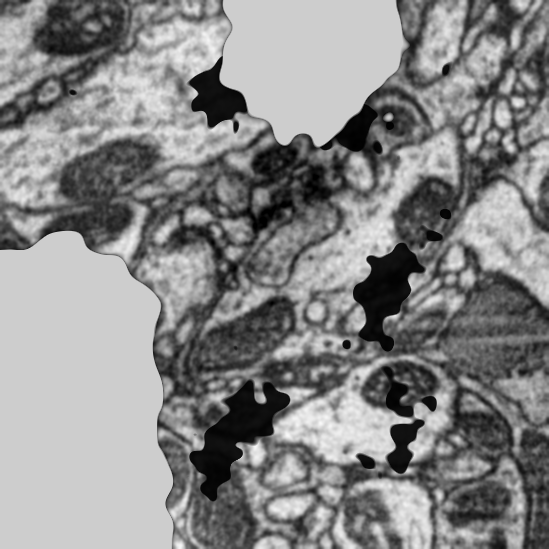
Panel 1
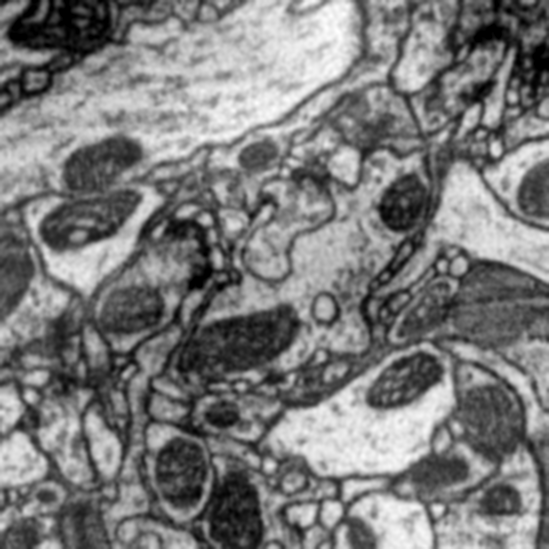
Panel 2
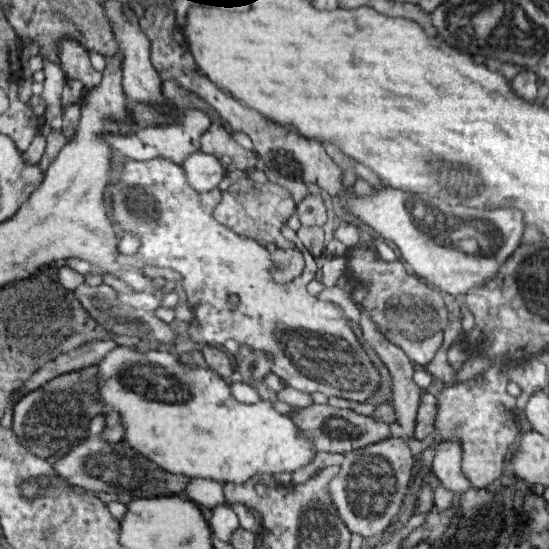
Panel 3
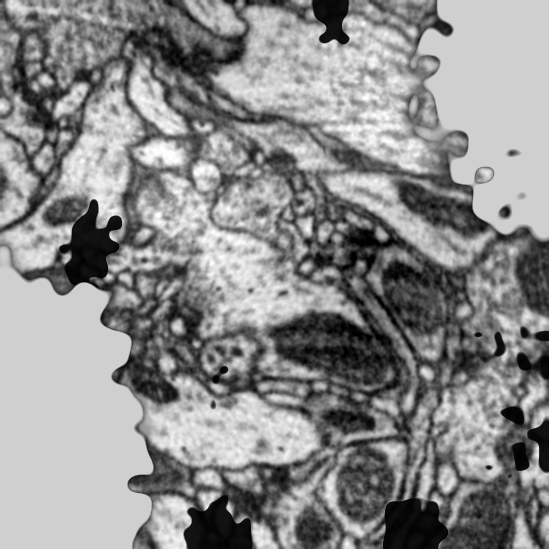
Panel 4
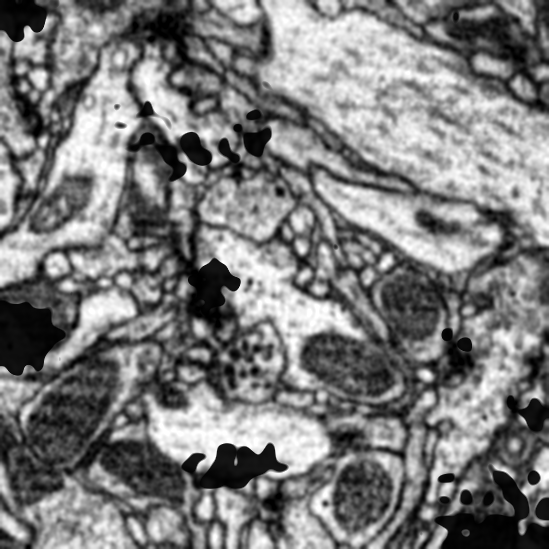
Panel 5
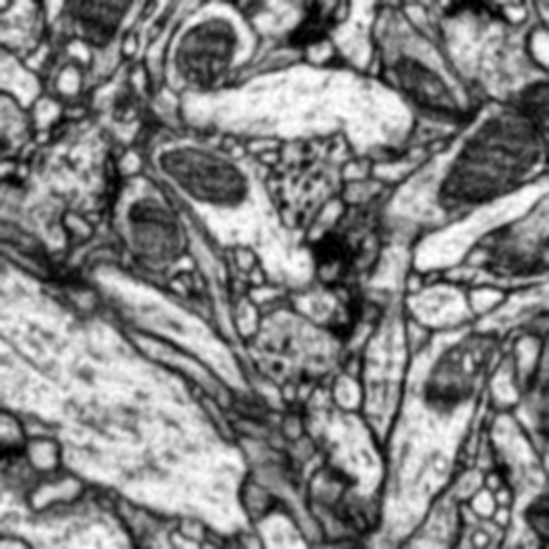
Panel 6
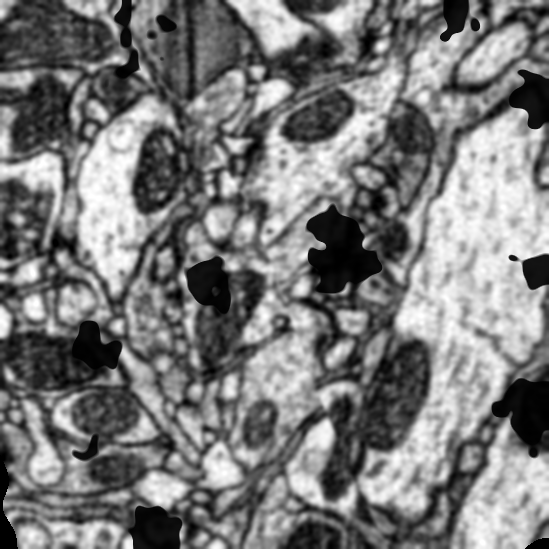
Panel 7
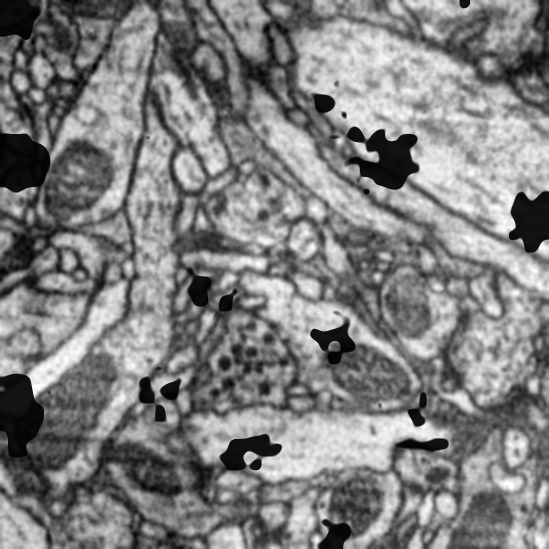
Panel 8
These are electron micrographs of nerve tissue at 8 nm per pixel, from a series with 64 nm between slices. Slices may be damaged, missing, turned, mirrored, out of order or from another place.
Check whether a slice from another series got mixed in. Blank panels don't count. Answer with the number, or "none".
none

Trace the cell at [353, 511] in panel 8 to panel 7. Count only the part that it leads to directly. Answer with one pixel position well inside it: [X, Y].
[92, 417]

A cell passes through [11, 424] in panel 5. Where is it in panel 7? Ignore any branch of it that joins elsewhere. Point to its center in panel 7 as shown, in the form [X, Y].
[20, 110]

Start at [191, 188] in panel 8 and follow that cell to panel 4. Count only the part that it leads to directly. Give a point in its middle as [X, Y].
[206, 175]

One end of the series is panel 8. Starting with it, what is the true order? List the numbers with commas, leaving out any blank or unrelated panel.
8, 6, 5, 4, 3, 2, 1, 7

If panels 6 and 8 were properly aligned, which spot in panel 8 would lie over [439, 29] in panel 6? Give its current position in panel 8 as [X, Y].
[140, 536]

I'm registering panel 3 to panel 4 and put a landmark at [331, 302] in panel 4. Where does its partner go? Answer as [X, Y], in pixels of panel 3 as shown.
[334, 324]

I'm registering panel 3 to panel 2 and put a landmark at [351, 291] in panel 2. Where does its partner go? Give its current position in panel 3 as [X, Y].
[205, 286]

